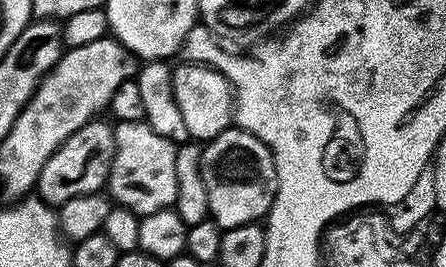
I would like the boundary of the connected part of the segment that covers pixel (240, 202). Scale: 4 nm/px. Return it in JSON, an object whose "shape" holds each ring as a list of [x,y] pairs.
{"shape":[[[229,129],[207,140],[200,153],[200,172],[206,181],[208,214],[224,231],[263,220],[276,200],[272,150],[246,130]]]}

